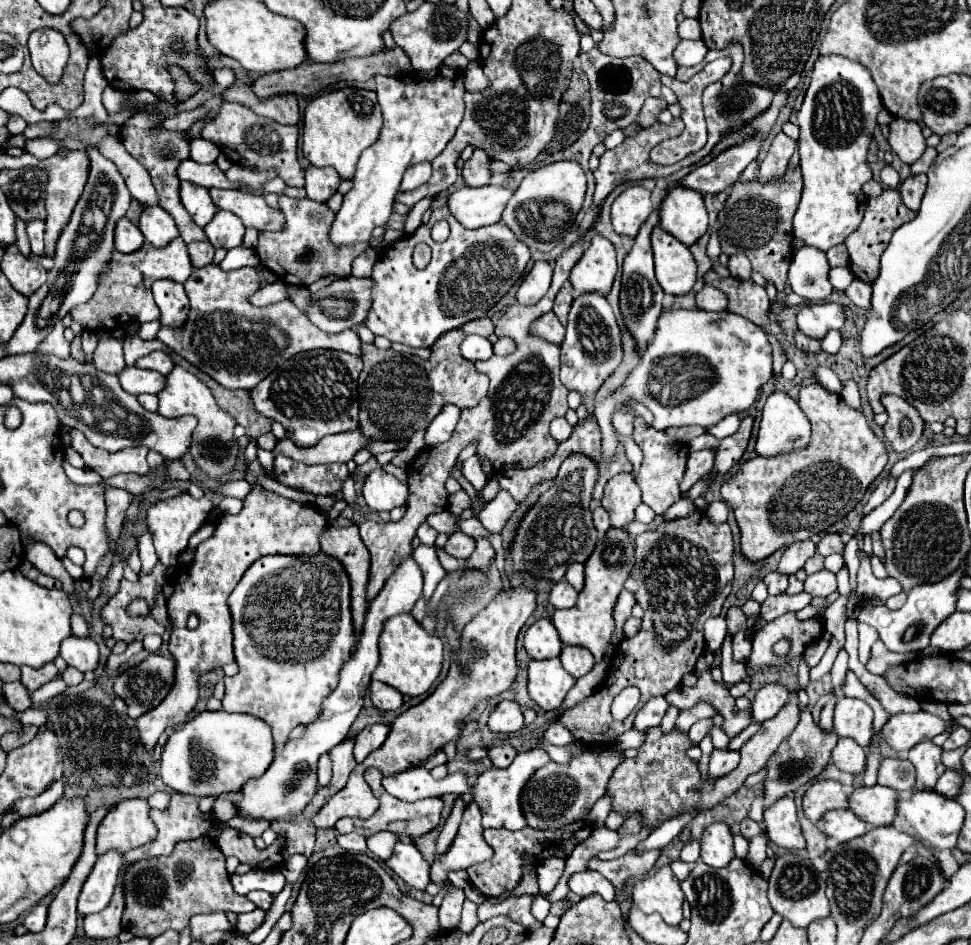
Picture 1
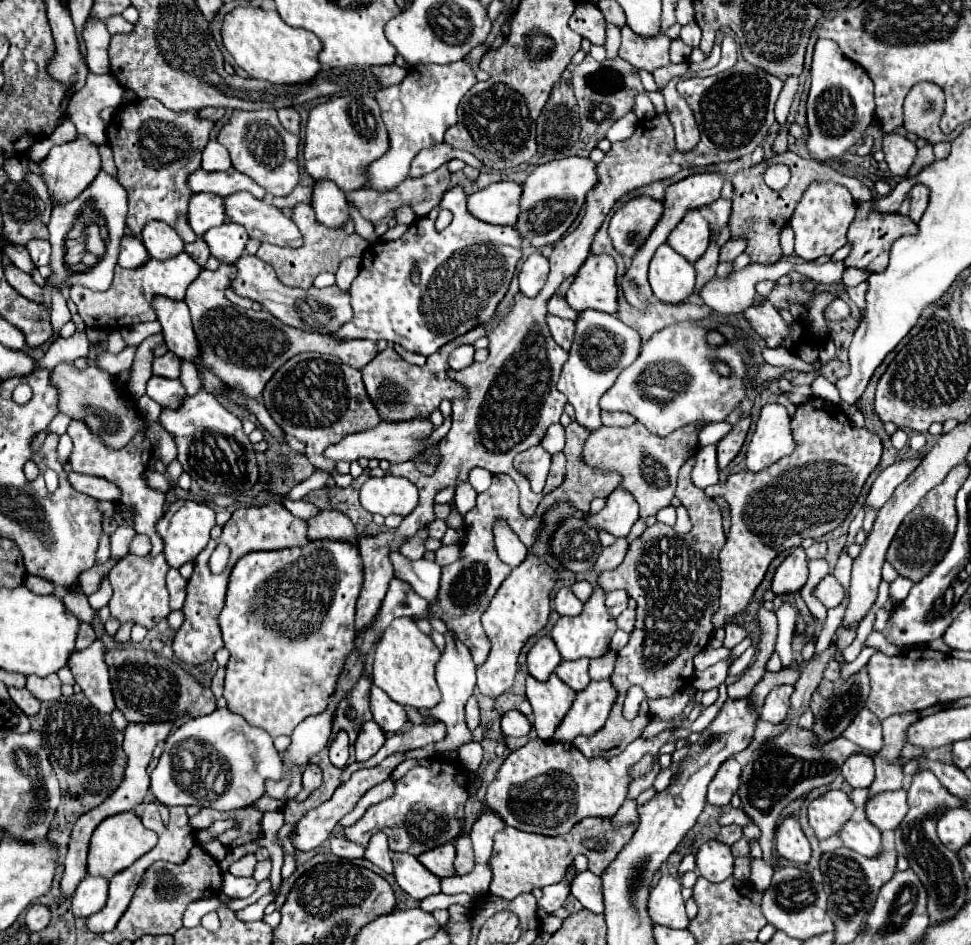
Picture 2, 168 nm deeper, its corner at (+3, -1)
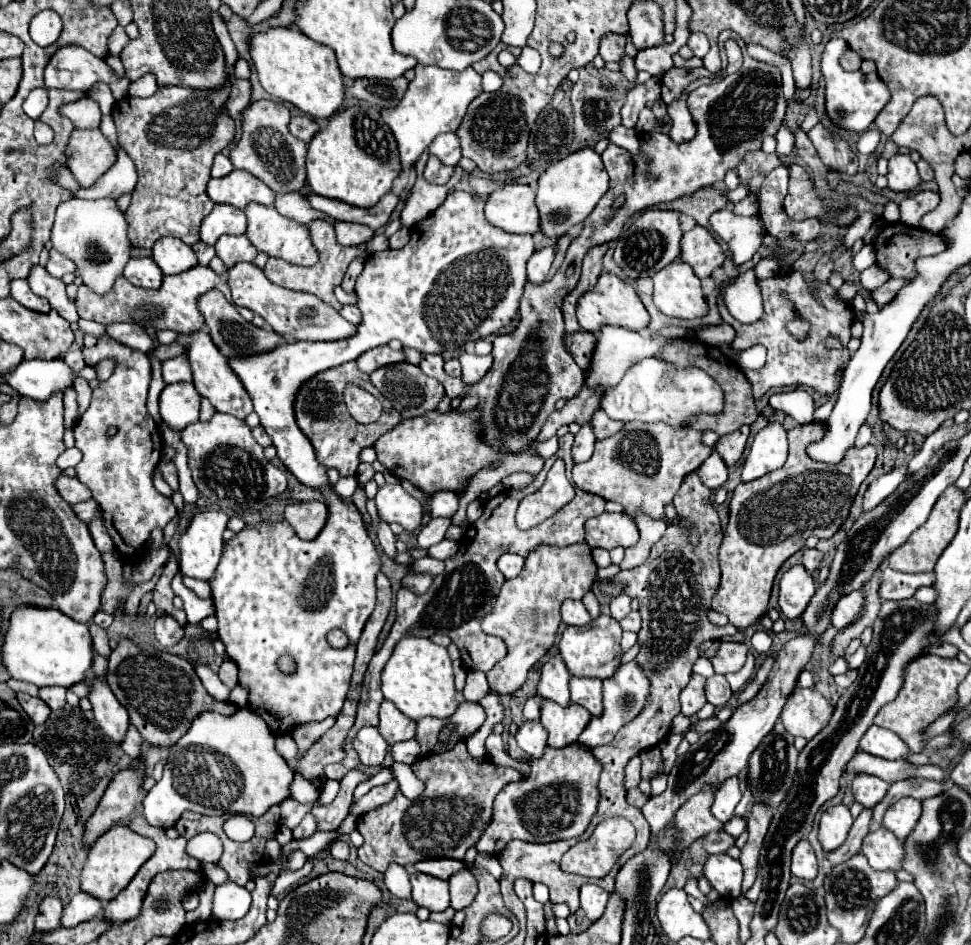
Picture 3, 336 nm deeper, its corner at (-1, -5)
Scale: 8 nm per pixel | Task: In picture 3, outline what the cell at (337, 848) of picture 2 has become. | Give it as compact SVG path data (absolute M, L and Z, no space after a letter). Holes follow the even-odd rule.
M336 838L332 842L332 848L330 848L330 854L338 860L346 860L348 858L348 842L346 838Z

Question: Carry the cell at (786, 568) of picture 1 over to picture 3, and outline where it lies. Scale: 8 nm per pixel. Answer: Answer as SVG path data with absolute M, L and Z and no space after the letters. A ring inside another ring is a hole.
M802 564L790 568L780 580L780 612L784 618L798 618L814 596L814 578L804 570Z

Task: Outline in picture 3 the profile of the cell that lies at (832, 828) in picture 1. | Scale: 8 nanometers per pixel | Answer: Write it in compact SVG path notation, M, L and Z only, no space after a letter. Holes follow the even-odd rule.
M886 828L870 832L864 838L862 854L868 858L874 870L902 870L904 862L904 844Z

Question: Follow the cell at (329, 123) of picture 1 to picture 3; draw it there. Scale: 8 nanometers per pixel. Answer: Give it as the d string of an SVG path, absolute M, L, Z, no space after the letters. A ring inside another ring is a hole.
M350 106L336 114L324 130L308 144L308 184L314 194L346 202L358 208L370 208L390 192L392 182L400 176L402 164L398 144L388 124L376 108Z

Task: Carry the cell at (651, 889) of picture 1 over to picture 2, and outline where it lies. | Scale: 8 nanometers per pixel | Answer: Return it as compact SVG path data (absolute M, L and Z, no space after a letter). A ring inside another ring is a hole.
M662 876L658 884L650 890L648 916L654 924L668 928L686 928L688 916L684 910L684 900L680 894L682 886L674 876Z

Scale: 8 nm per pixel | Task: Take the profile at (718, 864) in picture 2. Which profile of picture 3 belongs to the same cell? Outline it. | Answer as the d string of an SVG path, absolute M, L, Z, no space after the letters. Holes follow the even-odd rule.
M728 854L708 856L704 864L704 876L712 884L714 890L726 900L734 900L740 896L742 886L742 864Z

